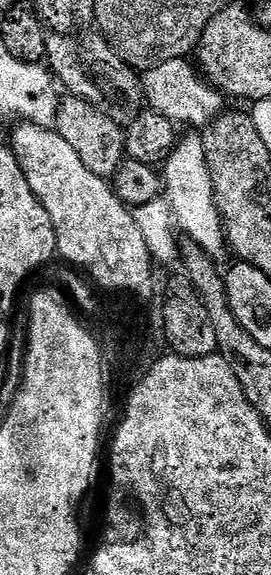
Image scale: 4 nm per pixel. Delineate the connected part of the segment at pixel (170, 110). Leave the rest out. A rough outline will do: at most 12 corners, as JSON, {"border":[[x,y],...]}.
{"border":[[191,60],[143,70],[147,108],[203,130],[224,94]]}

